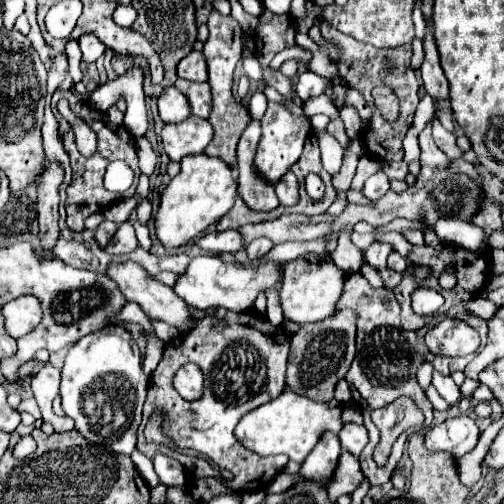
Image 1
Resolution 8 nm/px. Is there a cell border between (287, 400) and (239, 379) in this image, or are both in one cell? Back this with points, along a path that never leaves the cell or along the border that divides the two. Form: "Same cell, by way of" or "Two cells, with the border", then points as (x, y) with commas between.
Two cells, with the border (287, 388), (275, 399), (244, 415), (244, 418), (240, 419), (236, 427), (236, 438)

